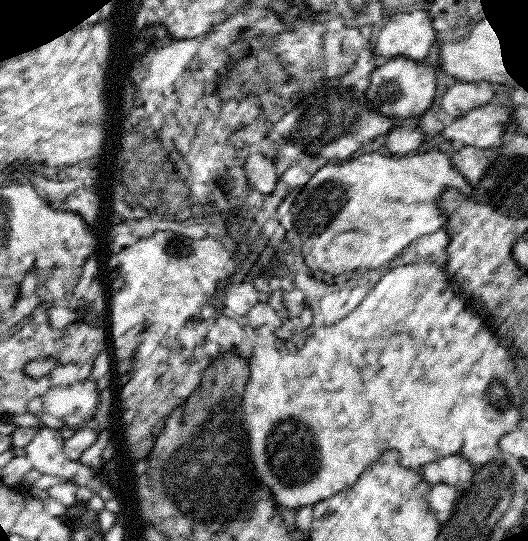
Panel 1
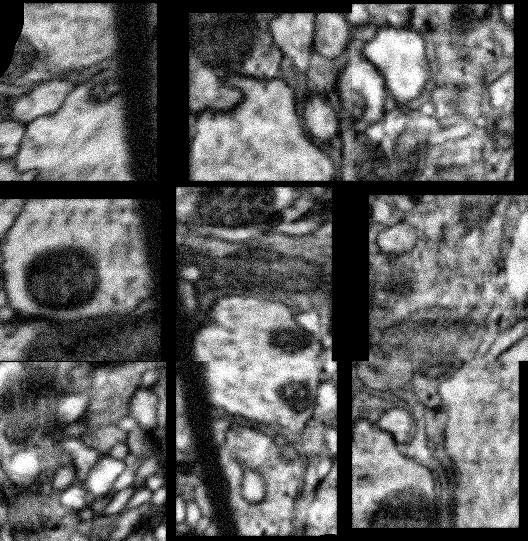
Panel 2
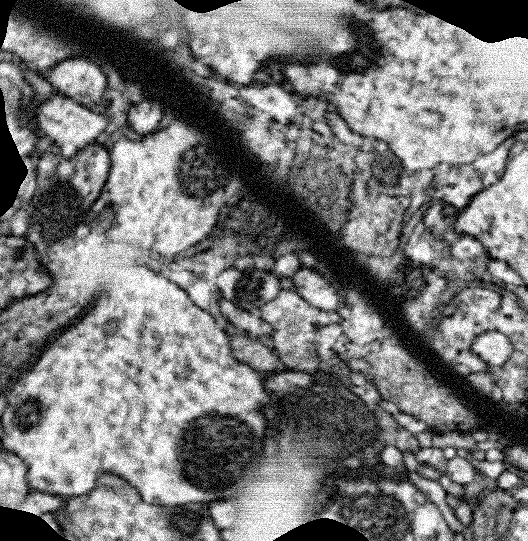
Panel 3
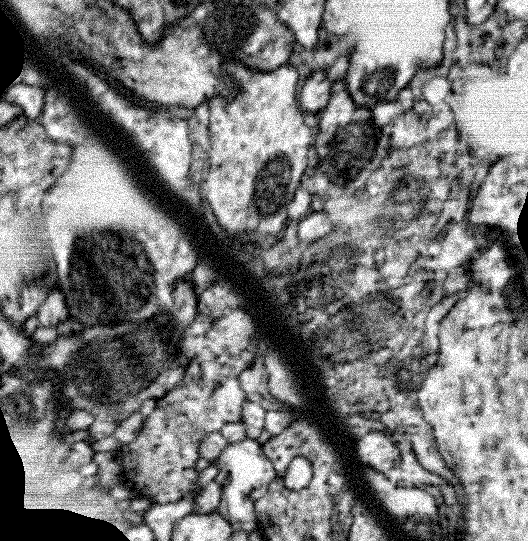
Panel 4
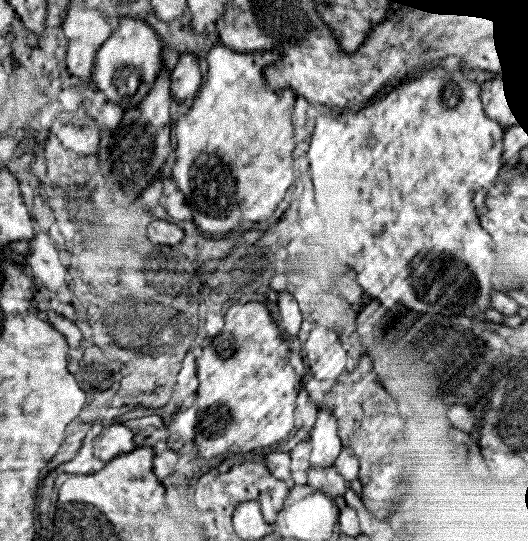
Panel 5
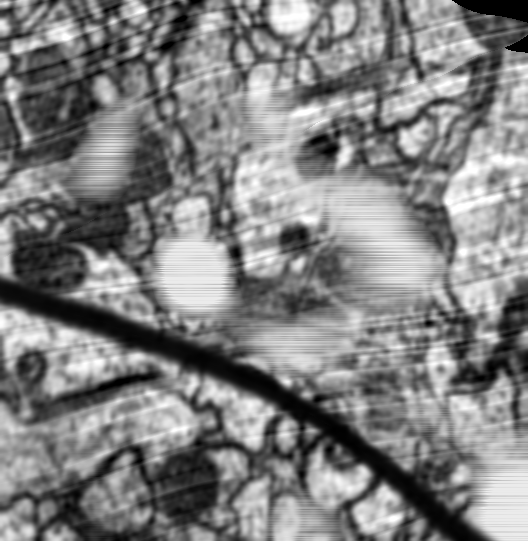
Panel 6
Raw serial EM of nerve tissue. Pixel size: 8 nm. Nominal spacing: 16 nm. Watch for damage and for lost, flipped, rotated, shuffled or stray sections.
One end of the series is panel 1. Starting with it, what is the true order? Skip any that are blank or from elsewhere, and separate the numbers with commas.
1, 2, 6, 5, 3, 4

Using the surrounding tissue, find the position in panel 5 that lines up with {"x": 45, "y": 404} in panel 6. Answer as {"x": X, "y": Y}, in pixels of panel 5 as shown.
{"x": 433, "y": 71}

